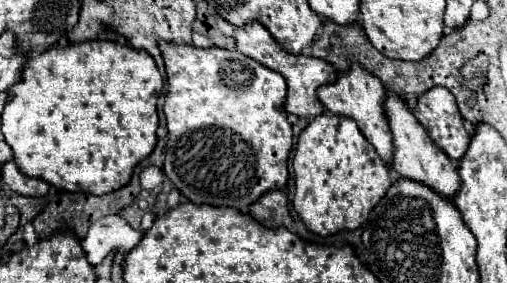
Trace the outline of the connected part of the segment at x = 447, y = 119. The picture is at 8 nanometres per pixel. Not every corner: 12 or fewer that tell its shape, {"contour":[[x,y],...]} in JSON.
{"contour":[[435,86],[417,100],[415,118],[451,158],[469,148],[451,92]]}

